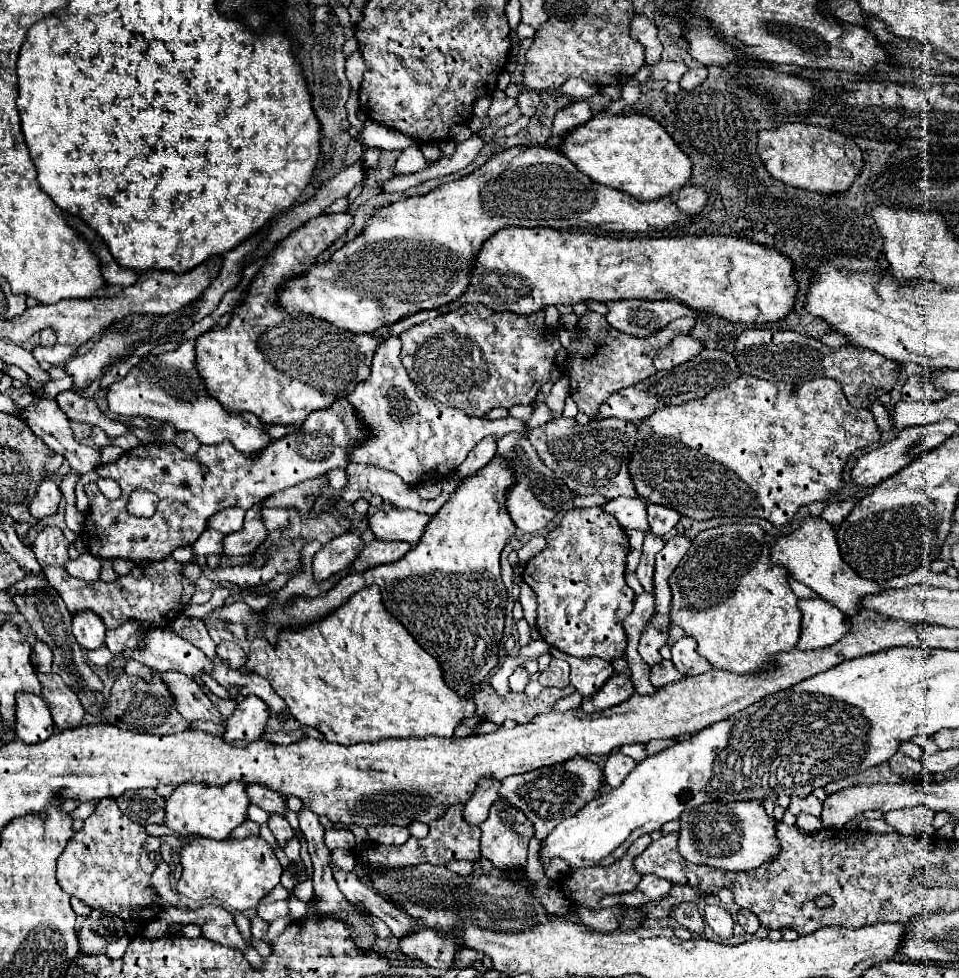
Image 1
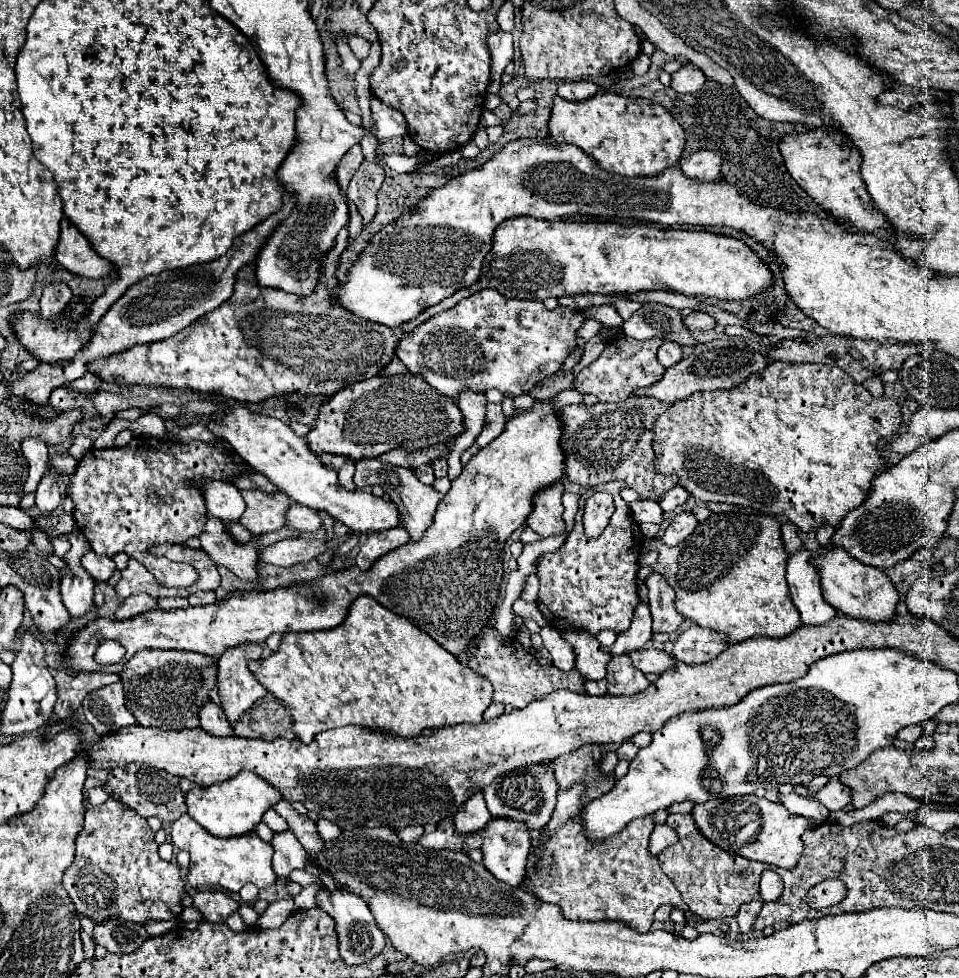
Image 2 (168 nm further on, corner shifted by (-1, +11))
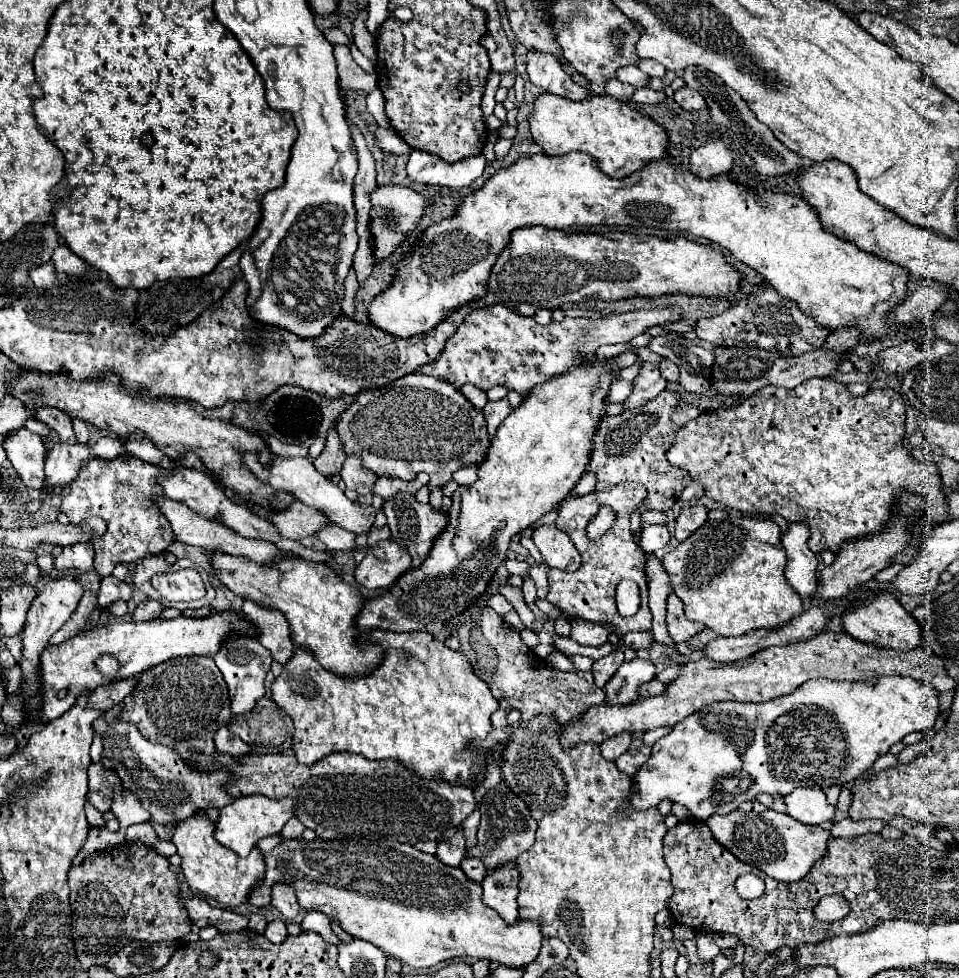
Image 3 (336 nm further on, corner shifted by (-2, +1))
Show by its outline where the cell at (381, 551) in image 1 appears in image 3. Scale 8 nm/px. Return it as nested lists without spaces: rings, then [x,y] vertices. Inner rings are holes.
[[[381,540],[379,548],[385,552],[385,558],[377,558],[371,550],[355,568],[355,580],[367,590],[391,588],[407,570],[411,570],[411,556],[407,550],[395,544],[393,540]]]

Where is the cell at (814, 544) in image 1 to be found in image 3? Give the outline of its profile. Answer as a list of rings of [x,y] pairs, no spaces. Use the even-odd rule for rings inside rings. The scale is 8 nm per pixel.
[[[877,592],[871,600],[867,600],[867,604],[849,608],[843,614],[843,626],[845,626],[845,632],[849,636],[853,636],[855,640],[865,642],[865,644],[875,644],[879,648],[891,648],[891,650],[897,650],[897,652],[909,652],[909,650],[915,650],[915,648],[923,646],[919,624],[899,604],[899,600],[895,596],[891,596],[889,592]]]

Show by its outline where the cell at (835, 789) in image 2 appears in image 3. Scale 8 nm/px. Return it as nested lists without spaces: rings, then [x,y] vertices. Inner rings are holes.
[[[795,788],[783,796],[787,814],[803,824],[821,824],[835,816],[835,806],[831,806],[821,788]]]

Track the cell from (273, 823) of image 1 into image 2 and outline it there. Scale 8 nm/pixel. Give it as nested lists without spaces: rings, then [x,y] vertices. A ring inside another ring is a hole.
[[[292,830],[276,832],[270,844],[274,848],[272,866],[274,866],[274,872],[278,874],[278,878],[284,880],[284,878],[288,878],[288,874],[294,868],[304,868],[308,854],[302,848],[302,844],[296,840]]]

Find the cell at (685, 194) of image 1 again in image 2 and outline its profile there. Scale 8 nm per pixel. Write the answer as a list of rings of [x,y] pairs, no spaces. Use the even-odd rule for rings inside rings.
[[[698,150],[688,160],[682,160],[680,170],[686,178],[700,180],[700,182],[716,182],[720,180],[720,164],[722,158],[712,150]]]

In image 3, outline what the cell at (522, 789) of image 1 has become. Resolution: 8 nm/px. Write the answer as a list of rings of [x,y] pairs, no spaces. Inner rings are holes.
[[[501,782],[495,788],[487,790],[481,804],[481,824],[477,832],[477,844],[467,848],[465,858],[479,858],[487,872],[499,868],[505,862],[515,860],[519,854],[527,852],[535,840],[535,820],[531,820],[527,806]]]

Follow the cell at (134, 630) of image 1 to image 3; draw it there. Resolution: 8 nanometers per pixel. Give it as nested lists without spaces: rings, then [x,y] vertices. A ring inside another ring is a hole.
[[[145,600],[141,602],[133,614],[131,614],[131,620],[133,622],[145,622],[145,620],[155,620],[159,618],[159,612],[163,610],[163,604],[157,602],[157,600]]]

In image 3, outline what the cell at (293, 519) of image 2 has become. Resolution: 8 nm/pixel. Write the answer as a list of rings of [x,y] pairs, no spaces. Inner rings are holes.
[[[333,524],[331,528],[323,528],[323,532],[319,532],[319,540],[325,542],[327,550],[331,550],[331,552],[335,552],[335,550],[355,550],[355,534],[339,528],[337,524]]]

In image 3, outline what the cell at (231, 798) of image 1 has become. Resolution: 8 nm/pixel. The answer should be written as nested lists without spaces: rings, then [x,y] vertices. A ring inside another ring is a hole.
[[[243,796],[231,802],[229,806],[221,808],[219,820],[217,820],[217,830],[215,836],[217,840],[237,852],[241,858],[245,858],[251,848],[257,844],[257,840],[279,834],[281,828],[287,824],[289,818],[293,818],[293,800],[291,798],[281,798],[281,800],[269,800],[265,796]]]

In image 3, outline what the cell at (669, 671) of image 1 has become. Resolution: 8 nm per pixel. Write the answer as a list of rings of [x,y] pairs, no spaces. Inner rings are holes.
[[[635,658],[631,662],[623,662],[619,672],[607,682],[607,704],[609,706],[627,706],[639,700],[637,690],[641,684],[655,678],[655,664],[651,660]]]

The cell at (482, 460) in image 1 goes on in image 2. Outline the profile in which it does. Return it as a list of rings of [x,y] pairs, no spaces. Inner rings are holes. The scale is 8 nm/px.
[[[488,404],[484,428],[482,428],[482,432],[478,434],[478,438],[476,438],[478,448],[484,448],[484,446],[488,446],[494,438],[498,438],[498,436],[502,434],[504,426],[506,426],[506,418],[504,418],[504,414],[502,414],[502,406],[500,406],[500,404]]]

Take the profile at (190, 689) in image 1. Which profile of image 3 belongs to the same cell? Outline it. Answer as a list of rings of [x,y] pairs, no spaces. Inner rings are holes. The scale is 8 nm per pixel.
[[[219,728],[219,732],[215,734],[215,748],[219,754],[227,754],[233,758],[243,758],[253,752],[249,744],[245,744],[239,736],[231,734],[227,728]]]

